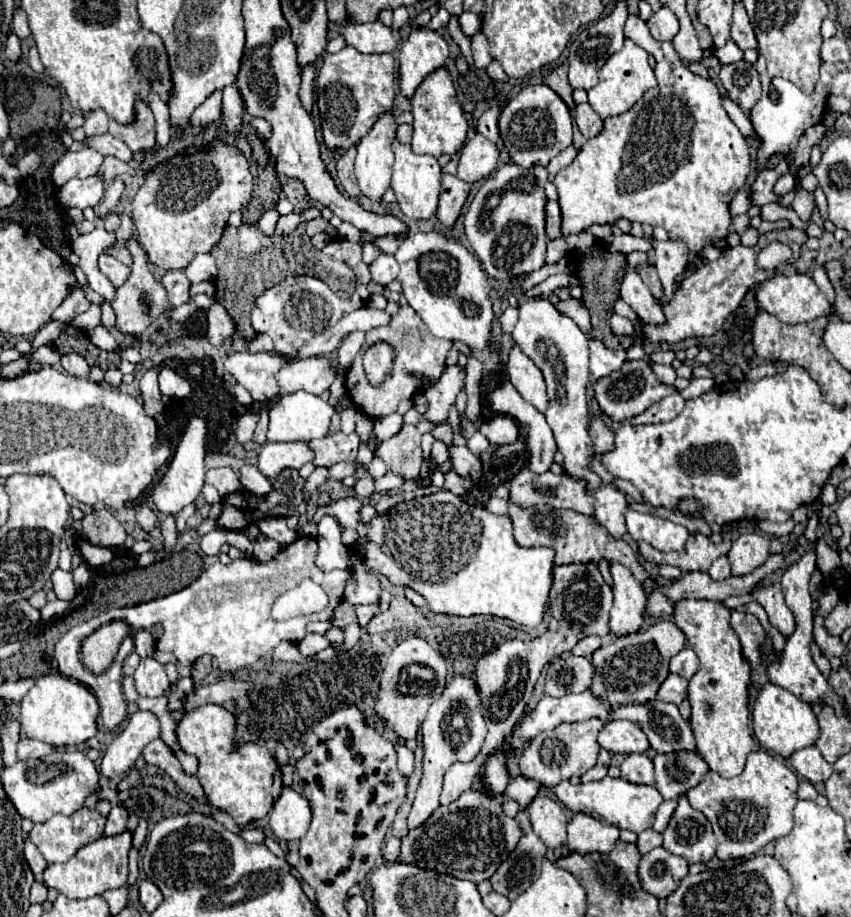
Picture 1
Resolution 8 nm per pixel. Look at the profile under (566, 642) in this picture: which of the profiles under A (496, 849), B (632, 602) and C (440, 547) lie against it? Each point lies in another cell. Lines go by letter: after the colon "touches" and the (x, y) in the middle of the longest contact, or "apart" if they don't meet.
A: touches (456, 799)
B: touches (610, 611)
C: touches (551, 585)

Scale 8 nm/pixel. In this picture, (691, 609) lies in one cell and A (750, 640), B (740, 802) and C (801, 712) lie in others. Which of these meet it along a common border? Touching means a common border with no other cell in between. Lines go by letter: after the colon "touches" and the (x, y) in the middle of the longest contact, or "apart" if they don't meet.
A: touches (738, 639)
B: touches (735, 775)
C: touches (751, 726)

